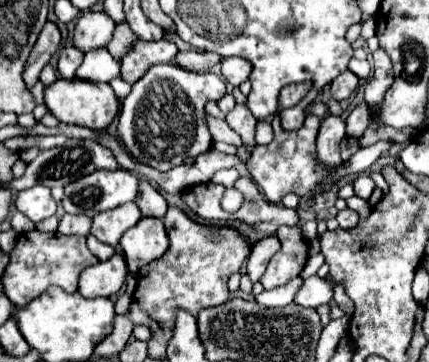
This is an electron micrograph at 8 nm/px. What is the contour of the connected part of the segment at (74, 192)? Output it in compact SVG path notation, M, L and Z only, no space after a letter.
M117 168L115 172L107 172L107 170L97 170L77 182L71 182L69 186L65 186L65 196L63 196L63 208L69 214L85 214L89 218L93 218L99 212L117 208L121 204L133 202L137 198L137 190L139 190L139 178L135 174L131 174L129 170Z

